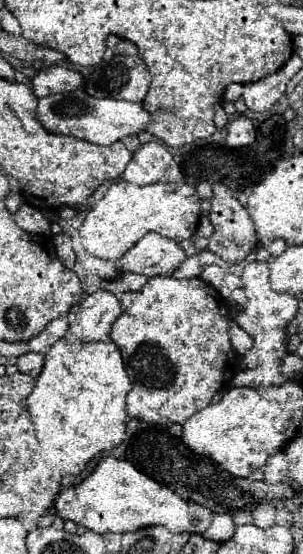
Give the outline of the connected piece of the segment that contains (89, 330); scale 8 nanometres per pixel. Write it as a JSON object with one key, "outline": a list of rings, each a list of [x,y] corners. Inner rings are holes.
{"outline":[[[98,289],[70,311],[70,337],[80,341],[106,339],[118,317],[120,297],[108,289]]]}

